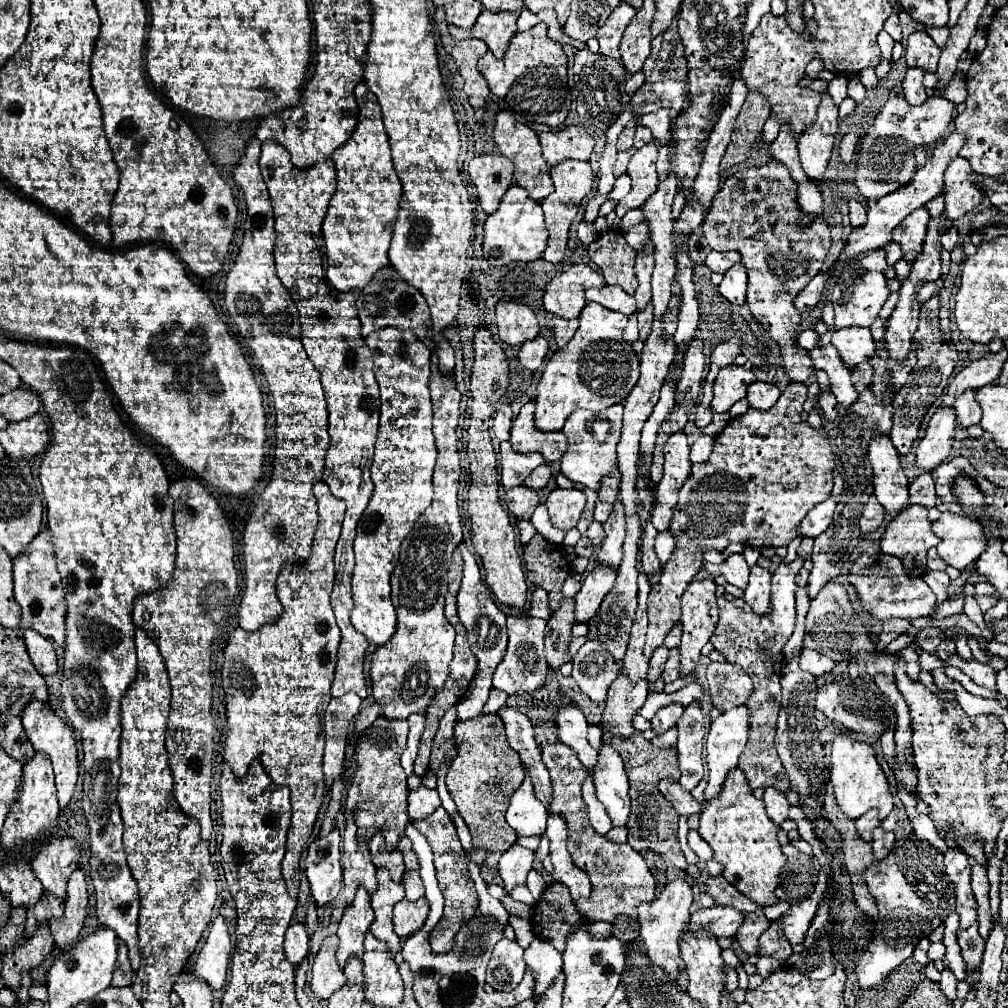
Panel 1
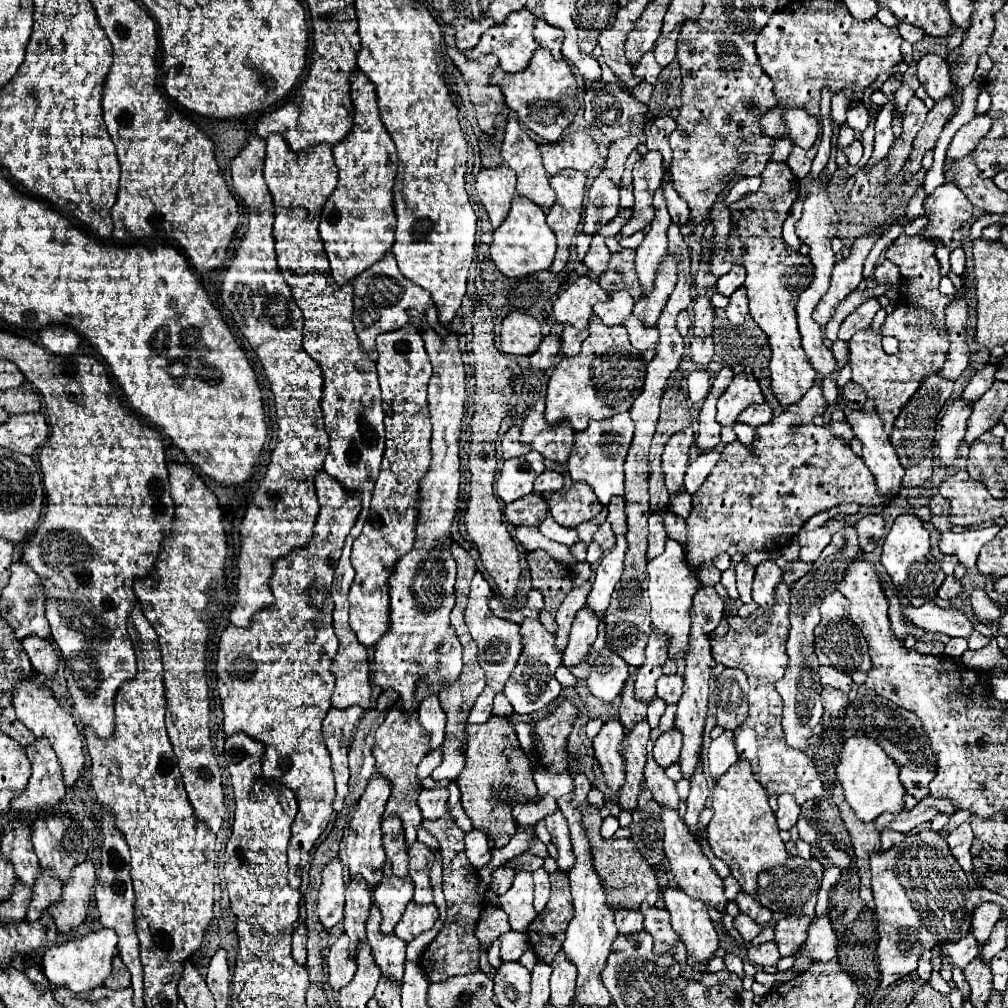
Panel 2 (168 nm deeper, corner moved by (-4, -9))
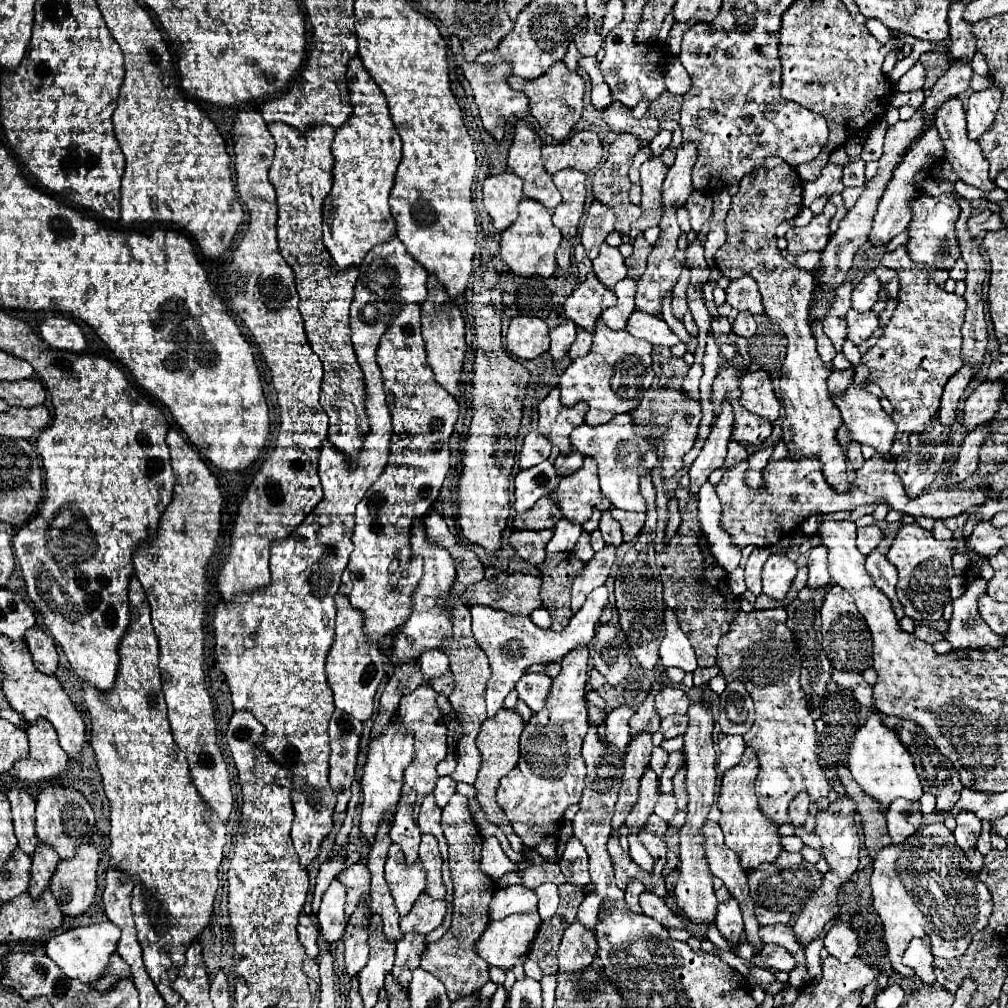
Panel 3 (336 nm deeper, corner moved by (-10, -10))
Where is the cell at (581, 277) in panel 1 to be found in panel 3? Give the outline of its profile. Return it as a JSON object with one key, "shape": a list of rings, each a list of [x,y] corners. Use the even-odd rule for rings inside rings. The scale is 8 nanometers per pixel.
{"shape":[[[594,271],[588,273],[586,281],[580,283],[574,293],[566,299],[564,307],[562,307],[562,315],[572,321],[574,325],[586,329],[586,331],[594,331],[594,325],[600,317],[600,313],[606,307],[612,307],[618,301],[618,297],[606,289],[600,279],[596,277]]]}

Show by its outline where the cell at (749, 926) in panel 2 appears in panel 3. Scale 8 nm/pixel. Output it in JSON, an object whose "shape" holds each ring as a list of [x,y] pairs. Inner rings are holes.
{"shape":[[[772,925],[772,927],[760,927],[760,939],[764,943],[778,943],[786,947],[798,963],[806,963],[804,959],[804,947],[796,945],[796,937],[792,937],[790,925]]]}

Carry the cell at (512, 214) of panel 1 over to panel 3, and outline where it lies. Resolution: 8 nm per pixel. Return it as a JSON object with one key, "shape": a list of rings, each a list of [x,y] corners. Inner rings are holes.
{"shape":[[[522,199],[518,209],[520,209],[518,219],[506,231],[502,231],[500,257],[520,277],[532,277],[532,275],[550,277],[558,267],[556,251],[562,243],[562,235],[552,225],[552,215],[542,203],[536,203],[534,199]]]}

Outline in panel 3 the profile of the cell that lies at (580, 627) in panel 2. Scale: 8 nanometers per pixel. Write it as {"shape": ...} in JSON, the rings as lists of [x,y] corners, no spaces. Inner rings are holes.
{"shape":[[[590,645],[572,649],[562,659],[562,671],[554,679],[546,709],[534,713],[526,723],[520,737],[520,761],[512,773],[502,777],[498,787],[498,805],[512,823],[516,835],[526,847],[538,851],[544,859],[556,855],[558,829],[562,825],[562,813],[568,805],[578,803],[584,789],[586,765],[580,755],[584,735],[588,731],[586,713],[586,665],[590,657]]]}

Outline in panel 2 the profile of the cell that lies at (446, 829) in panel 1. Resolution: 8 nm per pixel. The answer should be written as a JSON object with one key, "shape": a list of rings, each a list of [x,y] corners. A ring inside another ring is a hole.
{"shape":[[[450,814],[438,820],[424,820],[424,828],[440,842],[442,862],[444,862],[444,896],[448,904],[448,916],[444,928],[434,938],[434,942],[424,950],[420,964],[428,974],[430,982],[442,982],[450,976],[478,972],[478,958],[480,958],[480,944],[474,934],[482,908],[486,906],[486,898],[478,894],[478,872],[466,860],[464,854],[464,836],[466,832],[456,826]]]}

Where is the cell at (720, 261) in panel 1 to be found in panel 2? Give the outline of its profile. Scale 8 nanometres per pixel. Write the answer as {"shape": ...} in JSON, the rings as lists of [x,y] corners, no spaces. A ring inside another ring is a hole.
{"shape":[[[732,266],[732,270],[728,274],[718,278],[718,284],[716,284],[718,294],[732,296],[738,288],[744,286],[744,278],[746,278],[746,270],[742,266]]]}

